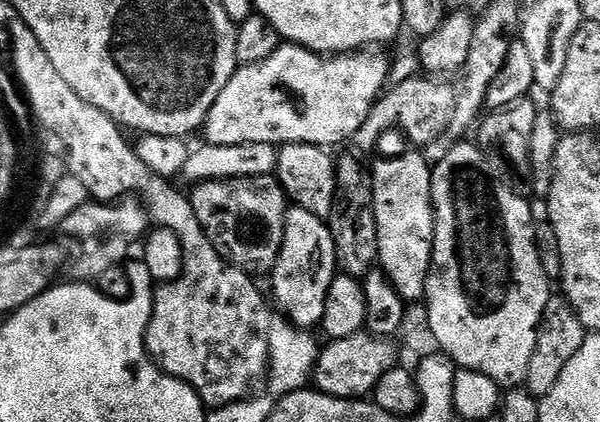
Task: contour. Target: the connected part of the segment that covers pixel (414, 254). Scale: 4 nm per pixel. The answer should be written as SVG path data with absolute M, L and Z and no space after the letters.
M410 149L407 155L382 159L372 167L378 230L377 266L392 281L400 297L407 301L421 300L427 294L434 252L432 163L422 155L425 154Z

